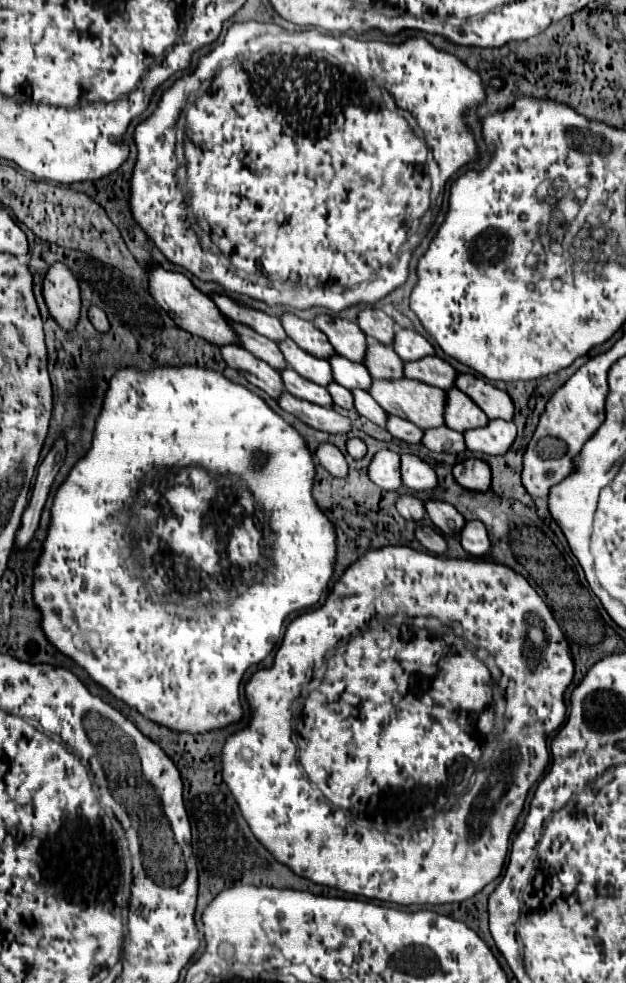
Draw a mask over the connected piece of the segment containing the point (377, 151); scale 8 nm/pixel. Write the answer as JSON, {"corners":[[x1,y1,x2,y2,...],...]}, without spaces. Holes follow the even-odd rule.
{"corners":[[234,23,223,43,202,57,192,75,178,79,168,91,164,91,152,117,136,127,134,141,138,147,138,161,130,181,130,207,134,219,172,263,190,269,204,281,220,281,230,293,262,299,268,305,284,303,296,309,320,305,330,311,342,311,360,301,378,301,394,287,402,285,402,281,394,285,388,285,388,281,382,283,380,265,396,261,396,253,406,241,406,233,410,229,416,231,422,217,416,235,419,235,419,244,434,221,424,216,430,207,426,145,418,135,414,135,414,129,406,119,402,119,400,111,390,111,380,107,378,101,372,101,358,71,354,71,338,51,338,43,324,37,324,33,315,28,301,32,280,28,282,35,260,37,254,43,256,49,252,45,252,51,238,57,238,49,248,49,250,35,254,41,260,33,276,33,272,25,275,24],[302,41,314,45,312,55,310,51,302,51],[206,79,214,79,212,93,202,93,198,103,188,105,190,97,198,95],[184,109,190,131,194,131,198,123,206,123,206,127,194,135,194,139,202,139,202,135,206,135,206,159,202,159,202,151,198,151,198,147,194,147,194,159,192,153,186,153,190,175,188,185,192,191,190,207,200,227,210,231,212,241,220,251,210,251,198,241,196,233,190,229,190,219,186,217,186,193,176,185,176,123],[236,269,246,273,264,273,274,287,256,285,254,279,240,277]]}

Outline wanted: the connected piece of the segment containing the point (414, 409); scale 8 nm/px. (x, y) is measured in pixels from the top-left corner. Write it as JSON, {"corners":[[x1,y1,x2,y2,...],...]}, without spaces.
{"corners":[[374,379,368,393,374,397,374,401,392,415,404,417,412,423,416,423,420,429,430,429,430,427,438,427,444,425,442,419,442,411,444,411,444,401,446,401,446,393,438,387,414,381,414,379]]}

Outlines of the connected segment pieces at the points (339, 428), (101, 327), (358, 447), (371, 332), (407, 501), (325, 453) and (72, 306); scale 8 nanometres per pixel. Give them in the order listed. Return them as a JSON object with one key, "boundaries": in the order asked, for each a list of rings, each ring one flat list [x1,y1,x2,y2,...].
{"boundaries":[[[288,391,280,393,278,405,284,411,298,417,302,423,306,423,306,425,310,425,314,429,326,431,326,433,348,433,352,429,350,419,336,413,332,407,322,407,322,405,298,399,298,397,290,395]],[[90,307,90,309,88,309,88,319,92,321,92,325,94,325,98,331,108,331,106,313,104,313,100,307]],[[350,437,350,439,346,441,346,449,348,449,348,453,350,453,354,459,362,459,362,457,366,455,366,445,364,445,364,441,362,441,360,437]],[[364,309,358,313,358,327,364,335,390,345,394,337,394,321,380,309]],[[400,495,396,499,396,509,402,517,412,519,412,521,422,521,424,515,426,515,424,503,420,499,416,499,414,495]],[[318,443,318,449,316,449,316,457,320,461,320,465,332,473,334,477,344,477,346,471,348,471,348,465,346,465,346,459,344,455,340,453,340,449,332,443]],[[54,263,44,277,44,299,62,329,72,329,80,315,80,291,70,269]]]}

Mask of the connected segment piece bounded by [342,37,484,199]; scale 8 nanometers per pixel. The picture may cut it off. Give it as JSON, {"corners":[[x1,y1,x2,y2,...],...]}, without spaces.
{"corners":[[342,37,342,45,346,53,354,55,356,67,362,75,370,75,372,79,376,79,380,87,388,89,398,109,404,109,410,115,414,115,414,121,420,127,422,139,434,157,432,199,440,199,444,191,444,183,462,165,478,157,474,137,462,121,462,113,470,105,484,101,484,87,482,87,480,75,476,71,470,71,454,55,436,51,426,39,408,39,402,45,390,45,380,41,360,43,360,39]]}

